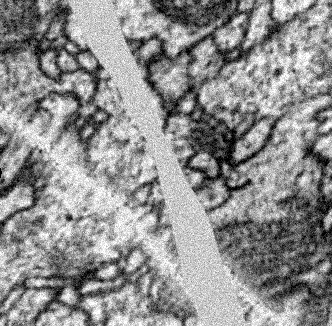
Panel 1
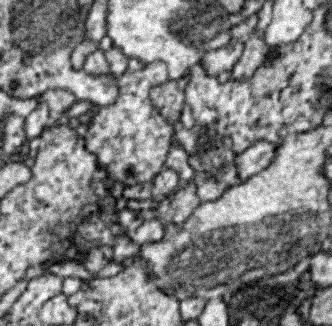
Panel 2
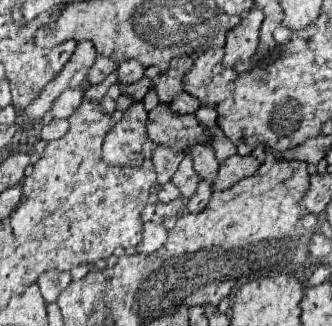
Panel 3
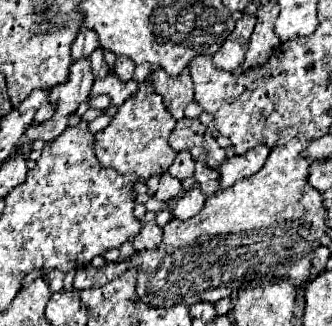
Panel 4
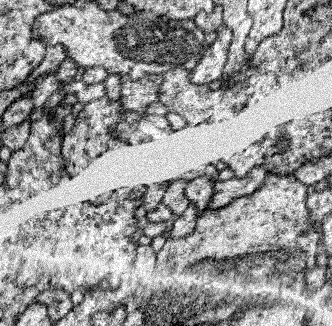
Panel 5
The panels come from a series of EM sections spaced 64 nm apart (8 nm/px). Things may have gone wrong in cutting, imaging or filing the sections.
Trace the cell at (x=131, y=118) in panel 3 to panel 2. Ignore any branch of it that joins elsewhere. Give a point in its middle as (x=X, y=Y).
(x=132, y=141)

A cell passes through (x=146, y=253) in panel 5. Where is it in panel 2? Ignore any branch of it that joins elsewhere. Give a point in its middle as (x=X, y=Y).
(x=151, y=231)

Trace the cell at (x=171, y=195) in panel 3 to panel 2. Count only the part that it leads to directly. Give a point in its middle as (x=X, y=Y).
(x=167, y=182)

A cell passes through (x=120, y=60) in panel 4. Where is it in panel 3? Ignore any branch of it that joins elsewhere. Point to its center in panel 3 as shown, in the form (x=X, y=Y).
(x=131, y=72)

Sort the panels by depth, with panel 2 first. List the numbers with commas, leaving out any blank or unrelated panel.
2, 1, 4, 5, 3

